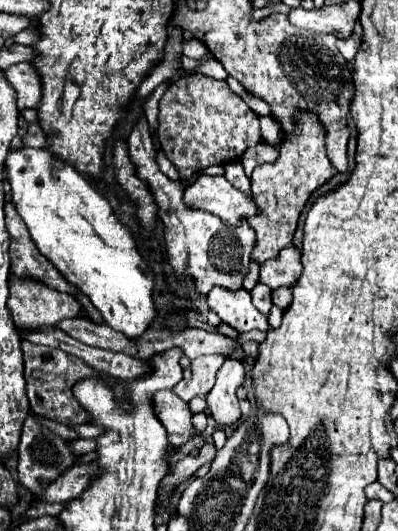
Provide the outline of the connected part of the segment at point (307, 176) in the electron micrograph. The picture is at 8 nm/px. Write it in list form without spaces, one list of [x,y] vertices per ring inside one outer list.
[[[295,110],[293,118],[293,132],[287,134],[285,142],[281,142],[279,158],[271,164],[257,166],[251,174],[251,190],[253,200],[259,206],[259,214],[247,218],[247,222],[257,232],[257,244],[251,254],[251,260],[257,264],[275,258],[281,248],[291,244],[299,214],[309,196],[337,172],[327,158],[325,130],[323,124],[315,120],[315,114],[311,110]]]

